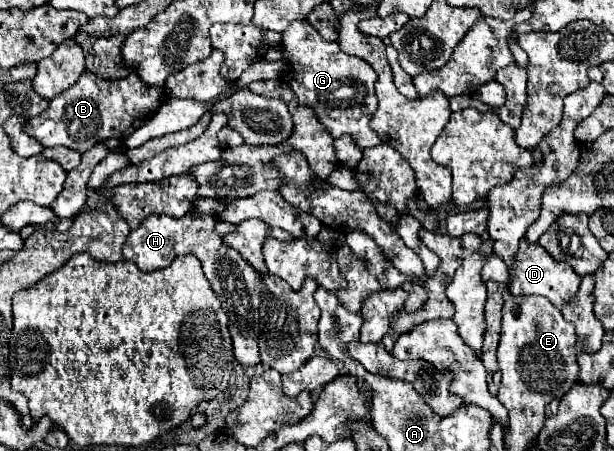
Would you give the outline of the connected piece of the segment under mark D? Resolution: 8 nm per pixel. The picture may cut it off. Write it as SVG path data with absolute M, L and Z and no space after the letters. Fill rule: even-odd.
M525 239L519 243L517 255L513 265L509 267L509 291L513 295L543 295L547 297L557 309L563 309L569 299L577 293L581 285L581 277L569 269L567 263L557 263L547 255L547 251L541 245L531 245Z

